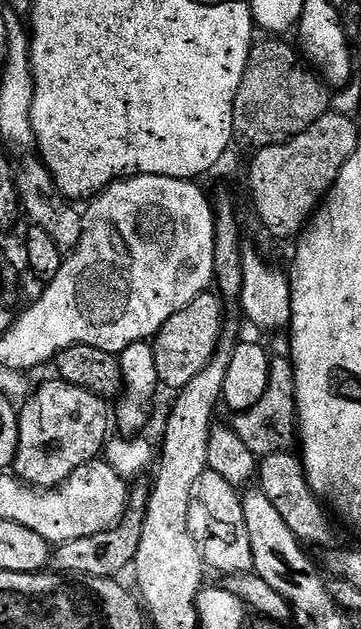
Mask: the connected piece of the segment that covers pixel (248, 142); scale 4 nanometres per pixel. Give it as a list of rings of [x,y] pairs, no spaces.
[[[279,38],[254,43],[232,110],[234,143],[254,152],[282,144],[307,130],[332,107],[332,95],[308,63]]]

